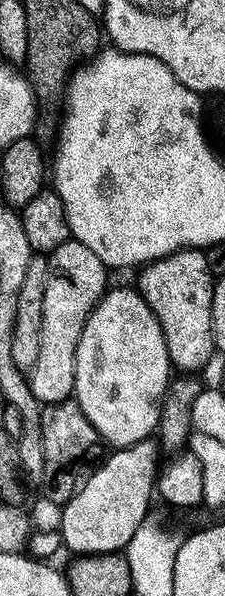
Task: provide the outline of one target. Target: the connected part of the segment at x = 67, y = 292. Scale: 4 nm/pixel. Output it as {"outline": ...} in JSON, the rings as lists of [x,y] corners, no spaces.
{"outline":[[[71,237],[50,253],[50,274],[46,281],[46,297],[42,301],[42,346],[38,349],[38,361],[26,375],[30,389],[41,405],[73,398],[78,341],[93,309],[106,294],[108,275],[110,271],[104,262],[91,249],[86,249],[86,245]]]}

